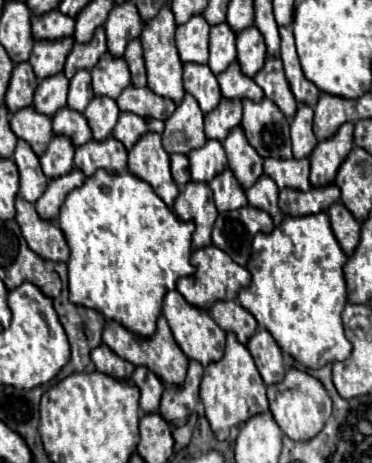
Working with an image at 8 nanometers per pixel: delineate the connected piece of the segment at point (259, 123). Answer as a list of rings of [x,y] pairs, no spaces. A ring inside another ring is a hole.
[[[268,98],[262,102],[244,100],[242,130],[262,158],[292,158],[290,120]]]

